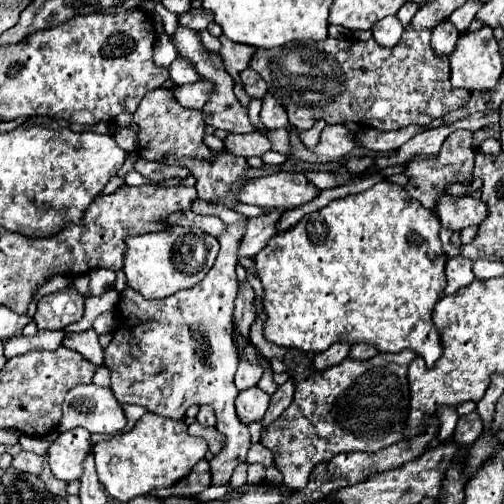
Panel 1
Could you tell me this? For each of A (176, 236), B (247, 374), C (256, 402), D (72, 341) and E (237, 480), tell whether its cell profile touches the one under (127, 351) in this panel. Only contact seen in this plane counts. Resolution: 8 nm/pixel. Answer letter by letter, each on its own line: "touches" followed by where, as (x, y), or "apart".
A: touches (181, 289)
B: touches (234, 376)
C: touches (236, 412)
D: touches (104, 356)
E: touches (234, 470)

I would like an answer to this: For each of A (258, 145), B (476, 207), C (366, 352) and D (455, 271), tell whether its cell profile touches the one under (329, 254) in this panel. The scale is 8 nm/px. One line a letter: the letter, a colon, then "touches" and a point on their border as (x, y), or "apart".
A: apart
B: touches (438, 217)
C: touches (367, 343)
D: touches (445, 276)

